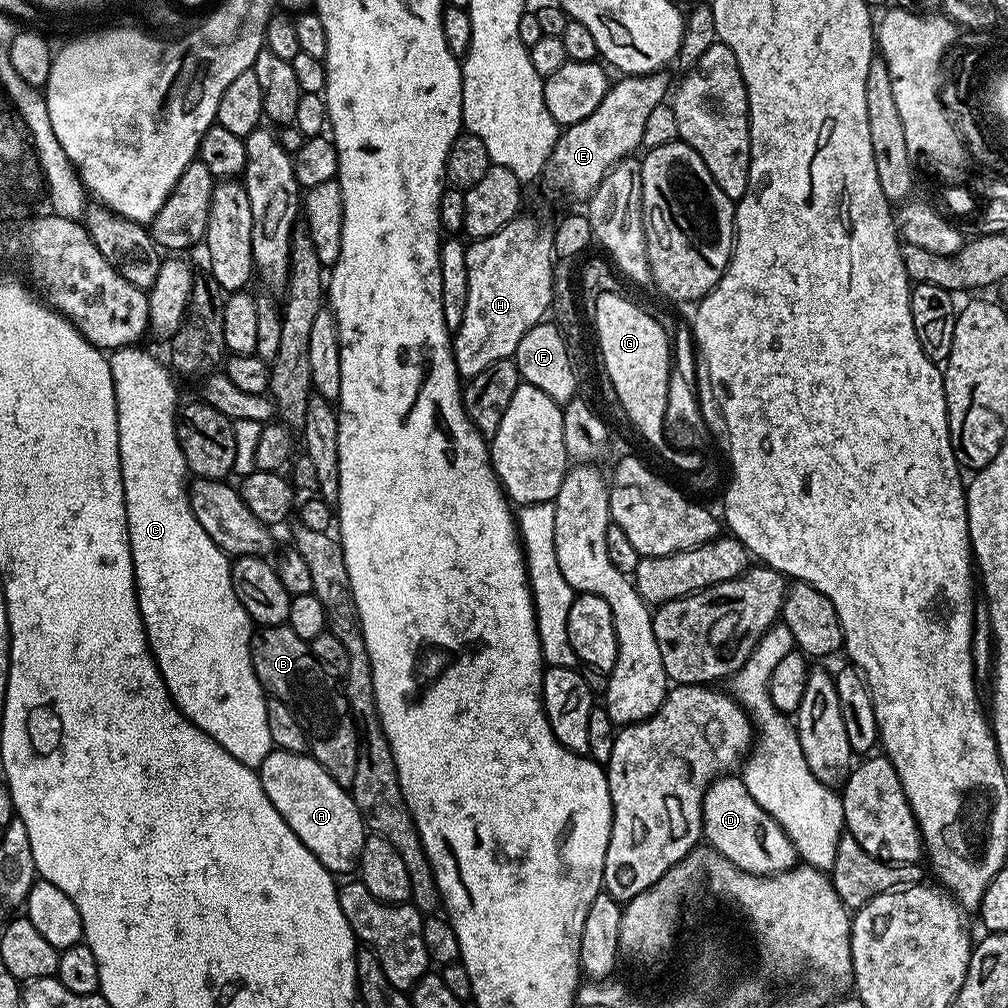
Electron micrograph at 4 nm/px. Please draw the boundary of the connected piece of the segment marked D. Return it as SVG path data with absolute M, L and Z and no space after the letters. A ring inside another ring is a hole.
M721 774L709 784L702 798L702 822L703 839L718 854L722 854L722 858L732 862L738 870L749 872L752 876L772 876L776 872L786 871L797 863L796 847L792 845L782 826L778 826L778 822L774 822L774 818L770 818L770 814L766 814L766 810L762 810L758 802L754 802L754 798L750 798L739 775Z

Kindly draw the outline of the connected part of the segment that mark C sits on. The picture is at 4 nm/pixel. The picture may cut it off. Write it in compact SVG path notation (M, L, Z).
M129 346L127 348L117 348L111 353L108 361L112 371L112 381L114 382L114 394L116 395L116 413L118 414L118 450L120 451L120 473L122 474L122 486L124 487L124 505L126 506L126 518L128 519L128 545L132 555L132 565L136 575L136 601L140 607L140 617L144 623L144 633L148 636L148 648L152 651L152 657L156 660L158 670L166 682L166 690L172 701L176 704L176 709L184 715L191 724L198 726L218 746L222 746L238 762L246 766L259 769L260 764L270 753L273 752L272 739L270 738L270 726L266 723L266 706L268 700L264 687L258 682L258 678L252 669L252 638L254 635L254 621L248 612L238 602L238 594L234 594L234 582L232 581L232 565L230 558L218 545L202 530L202 525L198 523L198 518L194 518L189 489L186 485L190 480L190 473L186 466L186 458L182 454L182 446L176 437L176 388L172 385L173 373L167 367L163 368L154 357L148 352L143 352L140 346Z

